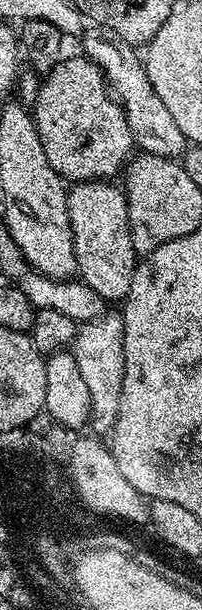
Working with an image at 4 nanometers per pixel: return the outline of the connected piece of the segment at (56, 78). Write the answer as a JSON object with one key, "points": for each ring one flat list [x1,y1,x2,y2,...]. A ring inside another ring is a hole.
{"points":[[62,57,61,61,55,64,55,68,51,68,48,74,44,75,39,88,39,98,31,107,31,113,39,132,39,140,43,144,43,152,47,152,51,168,55,168,55,172,66,183,116,179,116,174,118,177,124,171,125,163,134,153,134,140,123,106,110,93,105,72,87,57]]}

